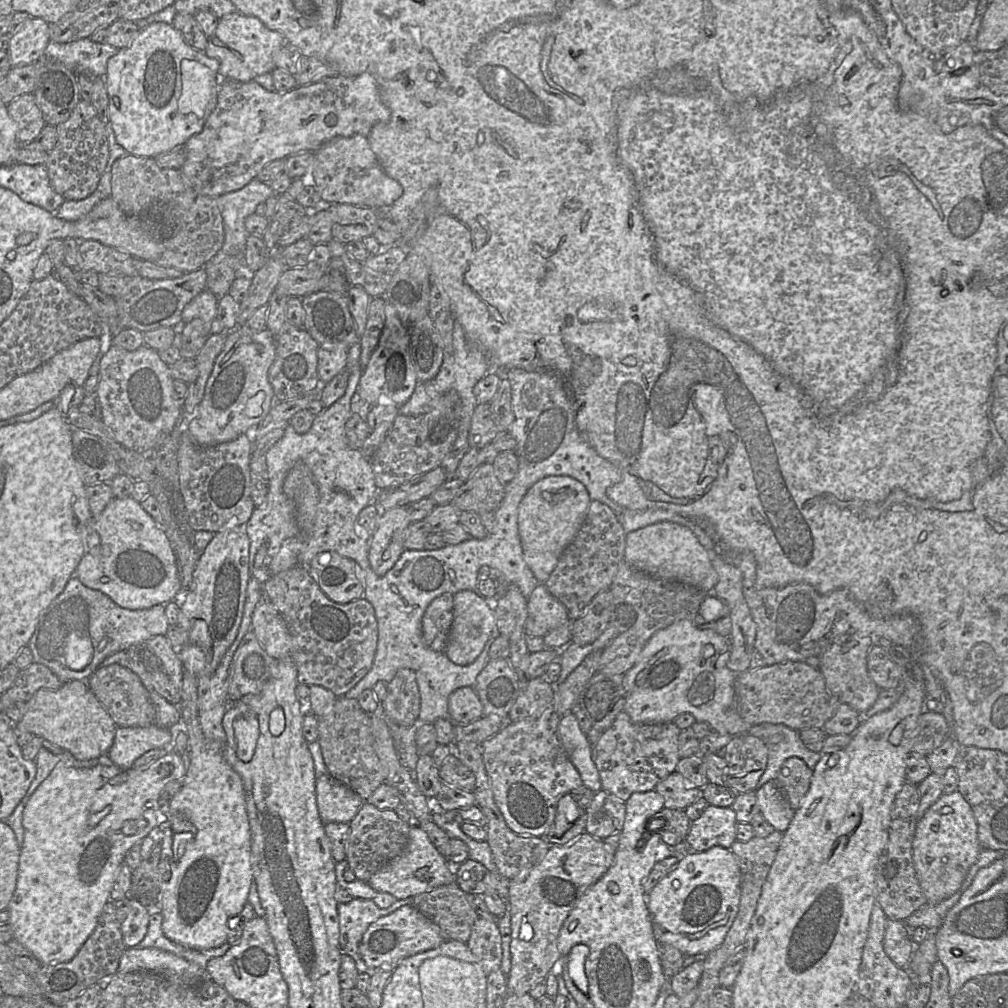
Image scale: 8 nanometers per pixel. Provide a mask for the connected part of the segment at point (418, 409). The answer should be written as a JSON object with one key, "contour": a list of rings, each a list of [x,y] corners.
{"contour":[[[454,319],[453,354],[443,352],[443,362],[437,375],[429,381],[417,382],[410,398],[398,408],[399,413],[403,415],[419,416],[430,411],[437,404],[437,399],[449,390],[455,390],[458,393],[458,433],[451,450],[443,458],[440,465],[444,469],[447,479],[455,476],[460,460],[470,448],[468,433],[474,409],[478,404],[473,389],[476,383],[490,370],[495,371],[495,368],[491,367],[484,350],[467,339],[461,324]]]}

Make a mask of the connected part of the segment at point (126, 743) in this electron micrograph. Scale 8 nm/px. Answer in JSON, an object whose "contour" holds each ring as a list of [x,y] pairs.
{"contour":[[[149,727],[116,728],[113,745],[107,756],[120,769],[130,769],[135,760],[144,753],[158,748],[171,746],[175,730]]]}

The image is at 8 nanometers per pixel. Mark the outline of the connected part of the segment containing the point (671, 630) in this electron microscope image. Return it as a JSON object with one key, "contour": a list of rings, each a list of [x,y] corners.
{"contour":[[[682,619],[674,622],[668,627],[657,631],[645,644],[643,650],[641,651],[636,664],[624,674],[623,685],[626,691],[626,703],[624,711],[629,715],[630,719],[637,724],[659,724],[666,722],[673,722],[676,717],[683,713],[692,714],[696,721],[704,722],[711,726],[711,728],[720,733],[729,735],[731,737],[737,735],[750,735],[748,731],[752,727],[738,714],[735,709],[735,688],[734,683],[736,680],[735,673],[730,670],[727,666],[727,662],[730,657],[731,652],[731,641],[729,637],[724,637],[715,632],[712,629],[701,629],[696,623],[688,619]]]}

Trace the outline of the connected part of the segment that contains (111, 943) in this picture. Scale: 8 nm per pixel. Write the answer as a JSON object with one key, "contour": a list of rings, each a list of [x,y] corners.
{"contour":[[[109,900],[102,909],[94,932],[72,960],[44,965],[35,975],[30,976],[39,986],[44,998],[54,1004],[61,1004],[77,998],[97,982],[118,972],[120,958],[126,949],[121,923],[116,917],[114,903]]]}

